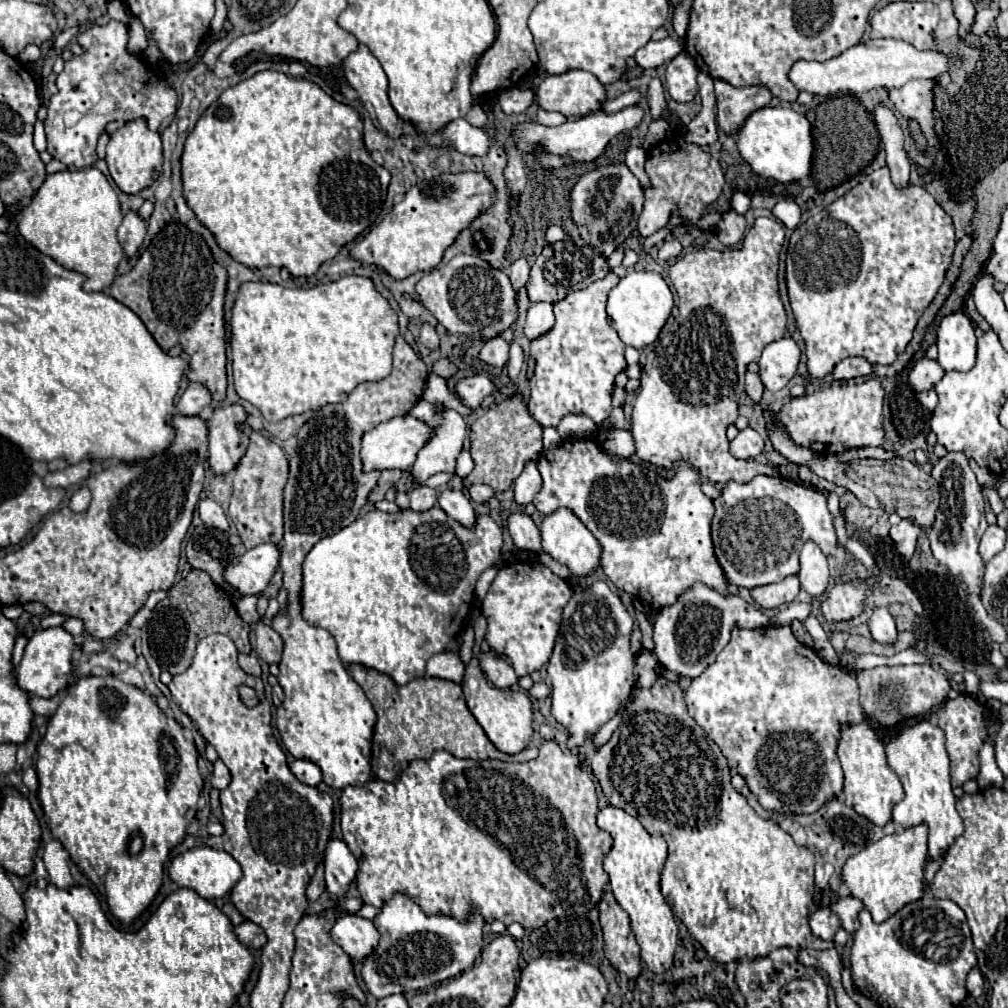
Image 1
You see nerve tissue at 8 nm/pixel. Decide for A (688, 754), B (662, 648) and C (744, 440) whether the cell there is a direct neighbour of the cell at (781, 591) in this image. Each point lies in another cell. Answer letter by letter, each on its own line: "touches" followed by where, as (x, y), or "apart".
A: apart
B: touches (761, 608)
C: apart

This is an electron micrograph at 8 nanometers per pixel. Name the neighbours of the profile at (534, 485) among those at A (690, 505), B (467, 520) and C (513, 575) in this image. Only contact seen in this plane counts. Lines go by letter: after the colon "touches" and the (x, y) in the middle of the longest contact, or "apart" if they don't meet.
A: touches (542, 481)
B: apart
C: apart

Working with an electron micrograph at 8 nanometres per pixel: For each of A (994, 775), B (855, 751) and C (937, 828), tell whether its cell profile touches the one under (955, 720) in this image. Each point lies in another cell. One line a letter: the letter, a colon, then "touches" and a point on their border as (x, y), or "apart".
A: touches (979, 758)
B: apart
C: touches (946, 750)

